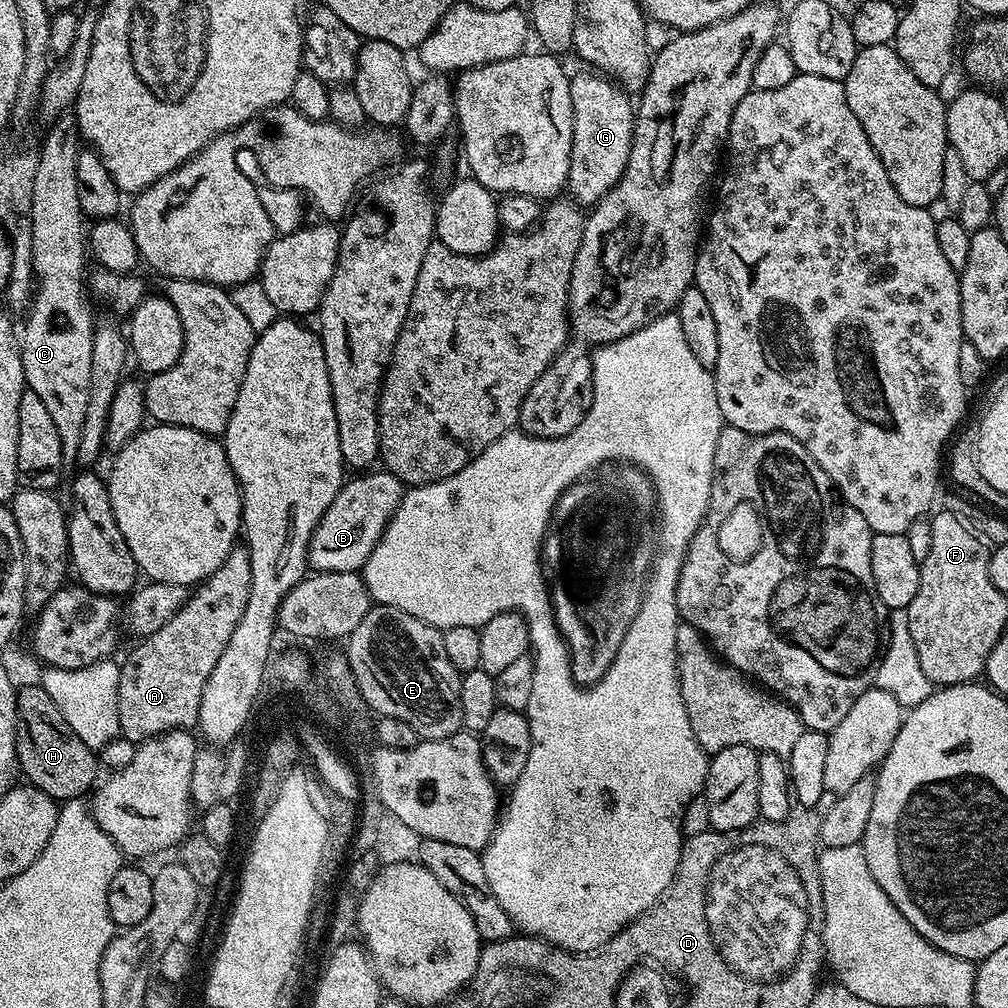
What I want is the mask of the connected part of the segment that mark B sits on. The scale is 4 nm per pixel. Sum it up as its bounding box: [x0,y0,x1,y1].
[308,470,406,572]

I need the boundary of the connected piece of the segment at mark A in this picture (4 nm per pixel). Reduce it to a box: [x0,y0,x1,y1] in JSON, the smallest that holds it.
[118,546,250,743]

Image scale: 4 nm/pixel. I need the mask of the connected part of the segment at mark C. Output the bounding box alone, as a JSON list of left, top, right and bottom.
[19,114,94,458]

